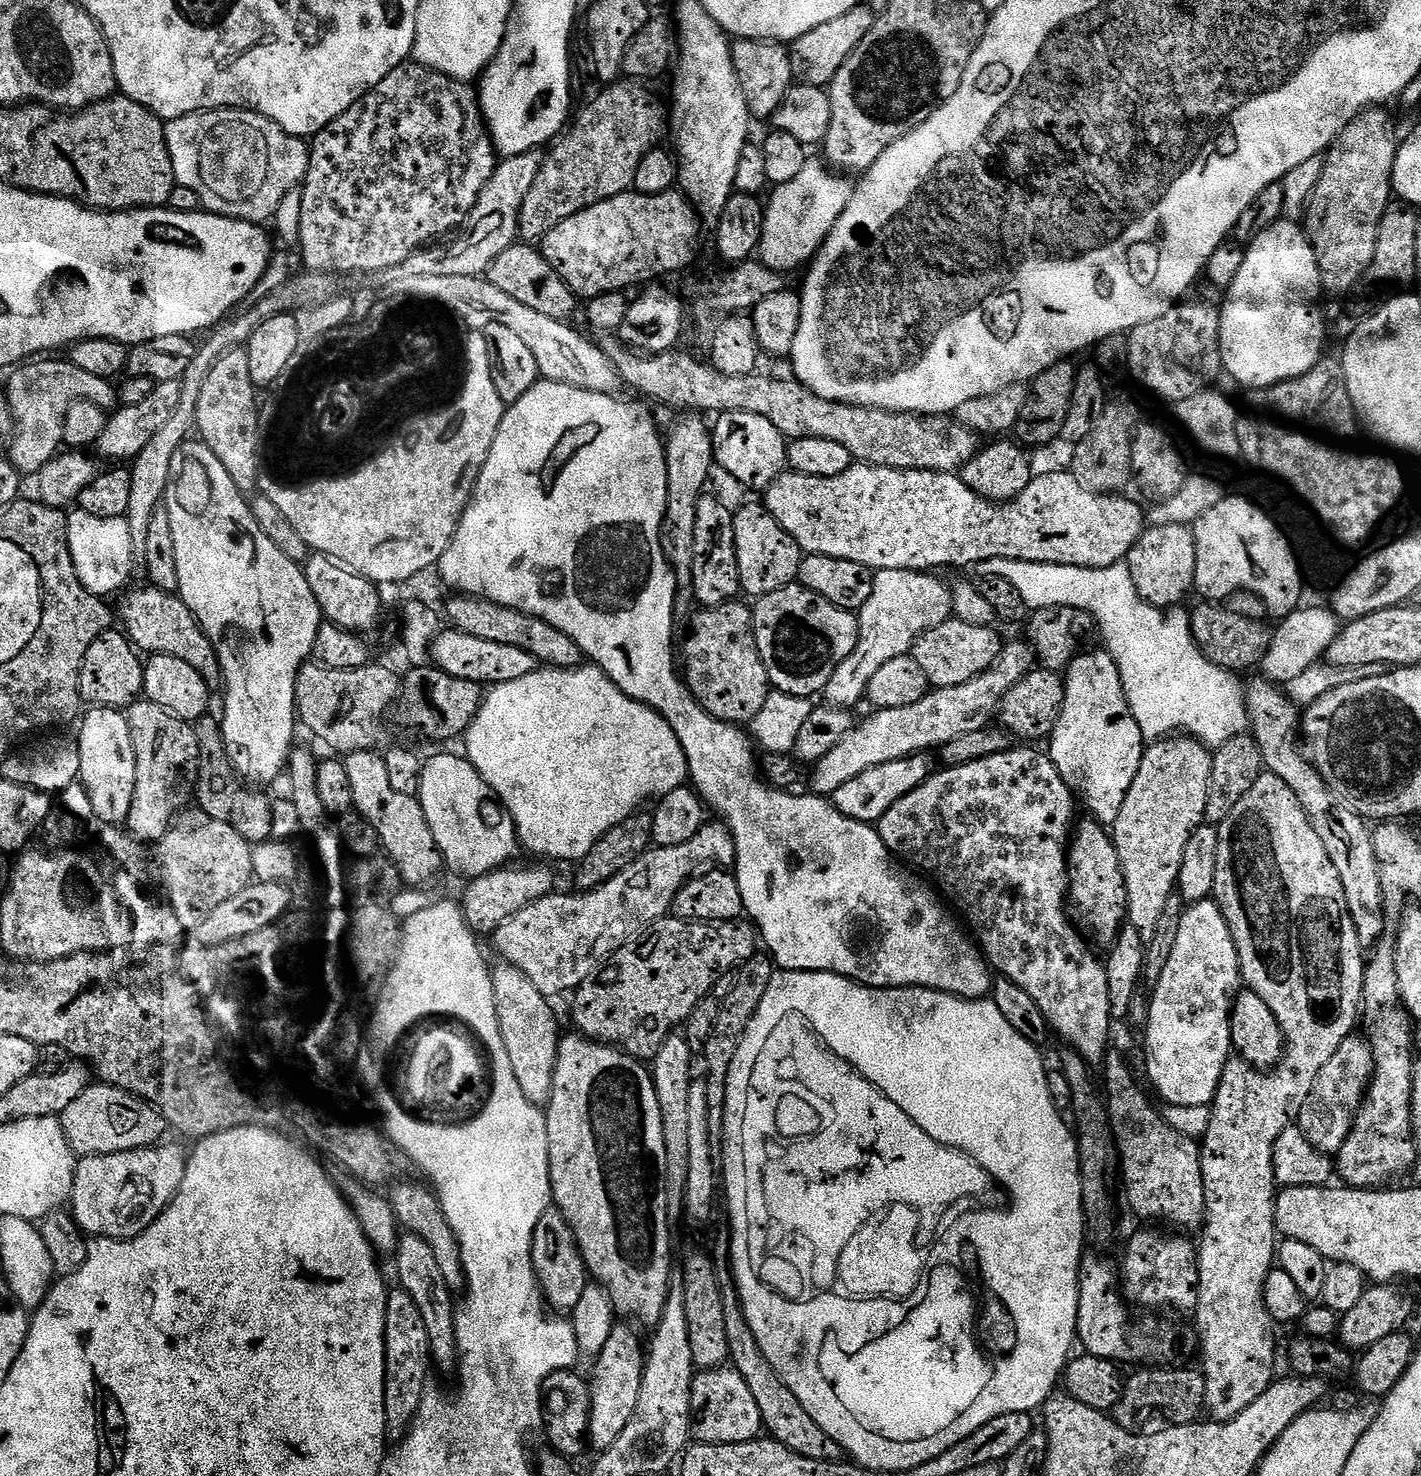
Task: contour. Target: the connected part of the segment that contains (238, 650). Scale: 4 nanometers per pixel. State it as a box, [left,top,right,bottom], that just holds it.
[162,442,322,785]

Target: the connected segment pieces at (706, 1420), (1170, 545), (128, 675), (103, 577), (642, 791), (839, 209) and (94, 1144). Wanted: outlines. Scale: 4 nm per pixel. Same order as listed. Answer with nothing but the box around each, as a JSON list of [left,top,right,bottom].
[[690,1366,762,1444],[1126,524,1196,610],[78,630,144,710],[68,510,132,598],[462,666,689,862],[758,158,854,274],[59,1083,169,1157]]

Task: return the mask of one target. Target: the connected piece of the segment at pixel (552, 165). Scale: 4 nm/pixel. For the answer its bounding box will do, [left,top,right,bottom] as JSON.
[518,82,666,242]

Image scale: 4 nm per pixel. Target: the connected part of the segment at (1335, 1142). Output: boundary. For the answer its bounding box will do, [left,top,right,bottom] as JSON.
[1298,1035,1373,1154]

